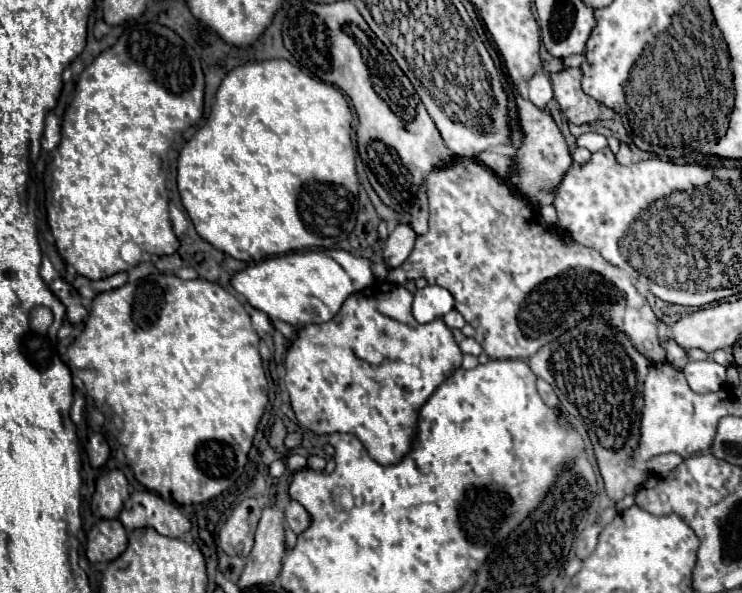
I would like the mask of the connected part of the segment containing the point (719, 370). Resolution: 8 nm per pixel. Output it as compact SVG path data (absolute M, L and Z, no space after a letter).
M710 359L688 361L682 371L686 375L690 389L696 393L720 391L726 385L726 367L722 367Z

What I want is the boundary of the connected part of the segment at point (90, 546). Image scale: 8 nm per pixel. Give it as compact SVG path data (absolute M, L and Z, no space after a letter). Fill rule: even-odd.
M118 519L98 521L88 533L86 555L90 563L108 563L118 555L122 555L126 545L128 545L128 535Z

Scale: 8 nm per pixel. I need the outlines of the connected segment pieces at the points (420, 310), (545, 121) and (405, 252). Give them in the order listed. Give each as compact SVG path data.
M426 285L424 289L418 289L414 293L412 313L418 323L430 323L434 319L440 319L452 309L454 309L454 297L438 285Z
M516 94L515 98L522 139L520 139L520 147L514 153L514 169L510 171L508 181L527 197L530 203L538 207L548 207L552 205L556 191L572 165L572 157L552 117L546 111L536 109L528 99L522 98L519 94Z
M398 223L384 241L384 259L388 267L400 267L412 253L416 233L408 223Z

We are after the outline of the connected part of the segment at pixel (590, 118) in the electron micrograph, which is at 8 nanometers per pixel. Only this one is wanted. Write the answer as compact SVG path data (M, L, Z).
M564 69L550 75L554 97L560 111L574 125L594 123L600 115L600 103L588 97L580 87L580 69Z

